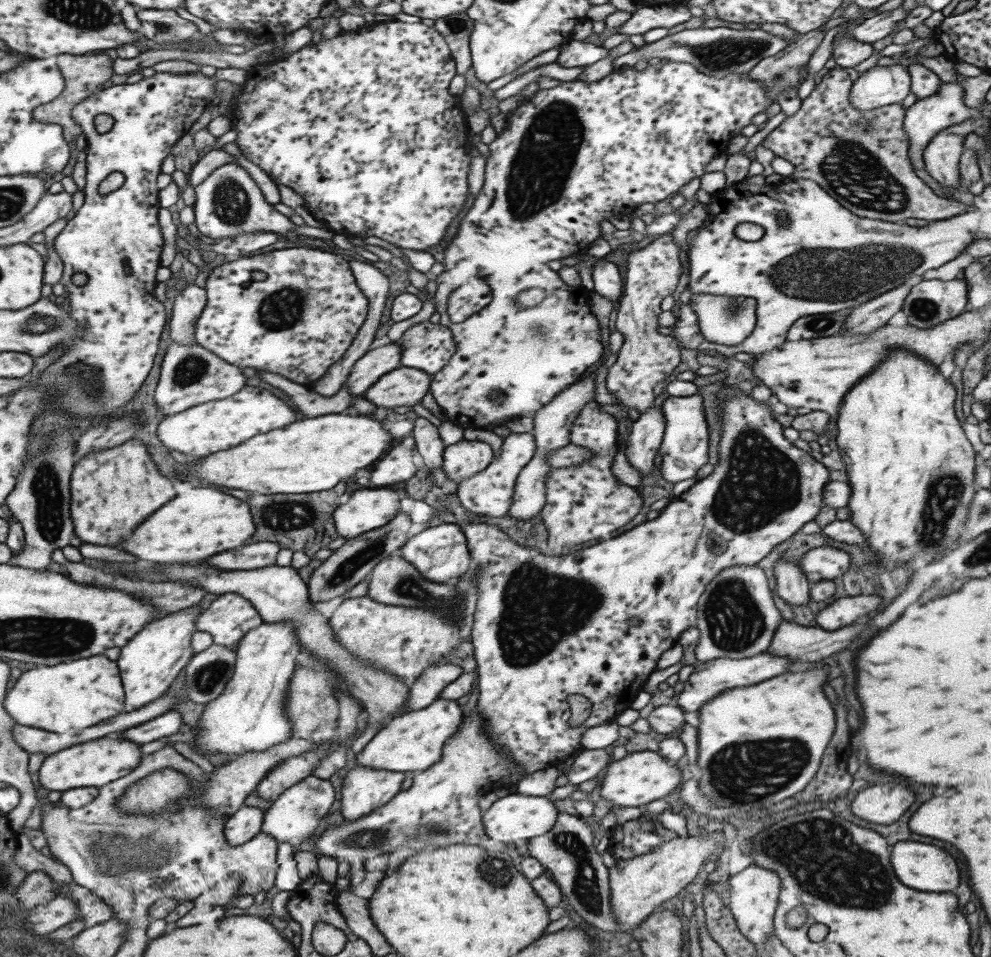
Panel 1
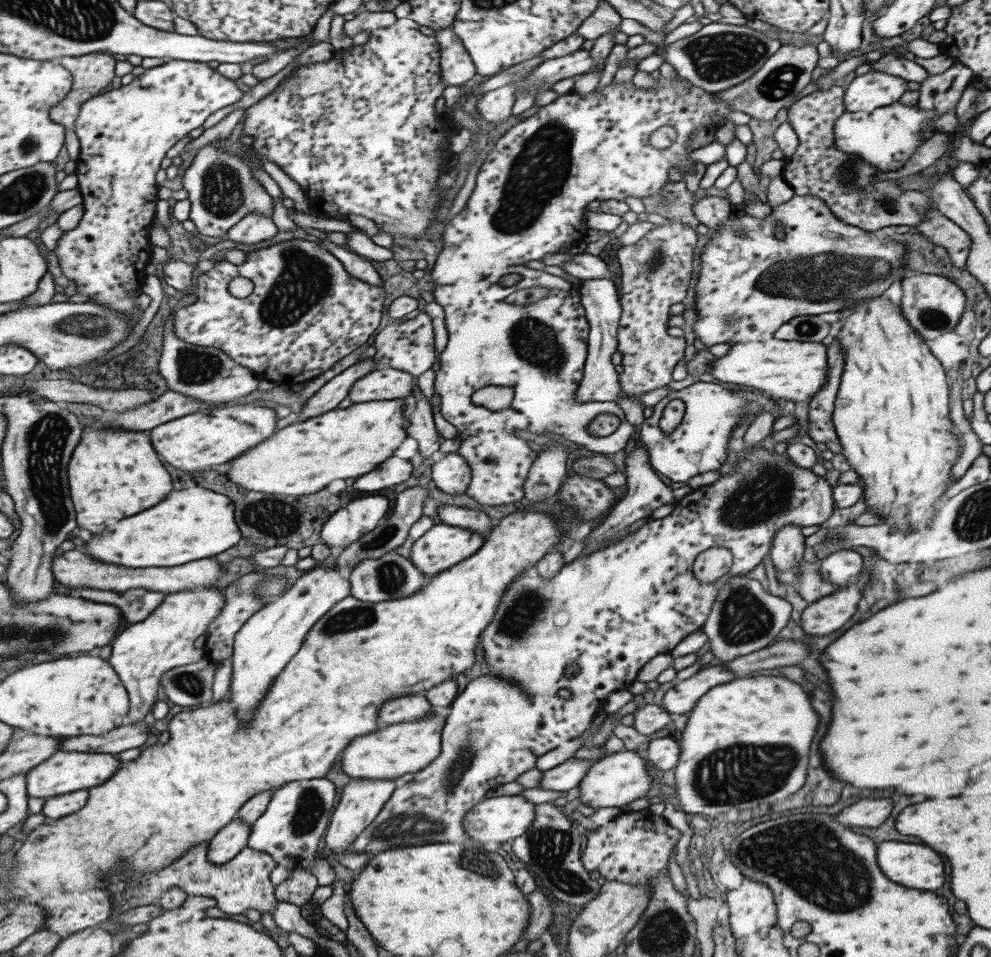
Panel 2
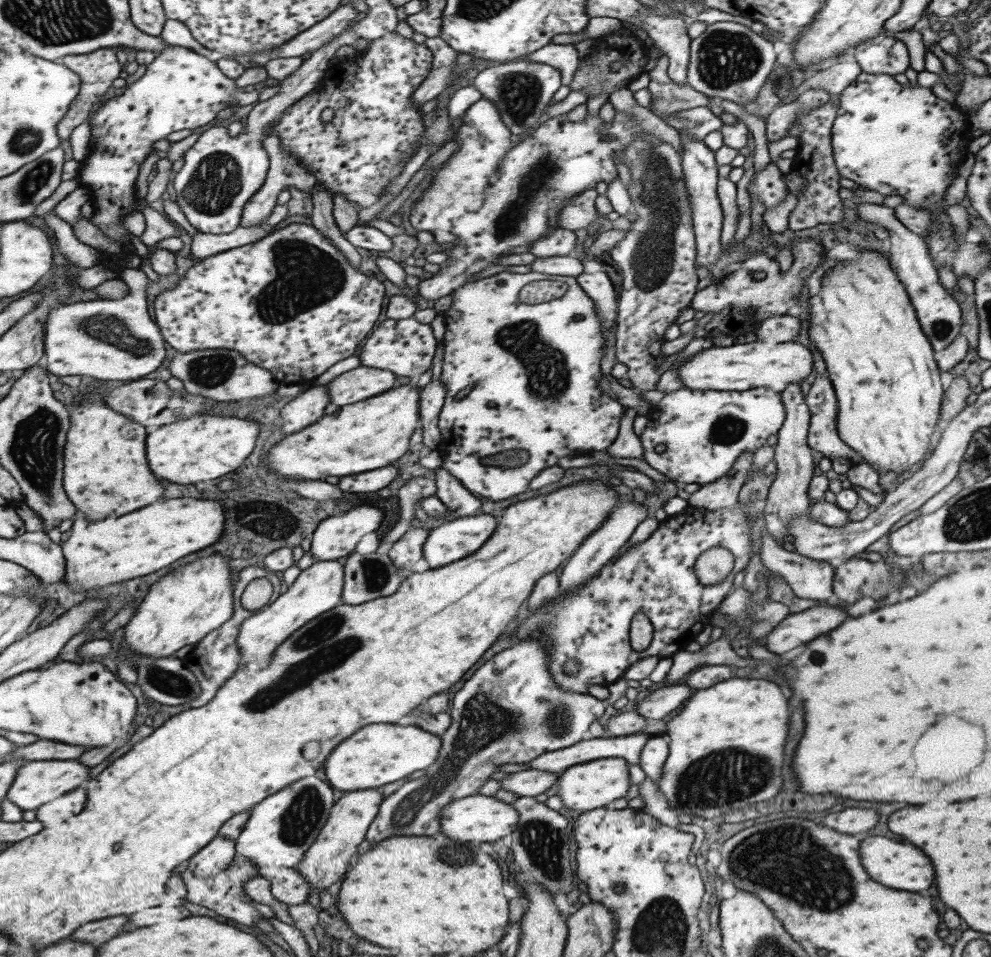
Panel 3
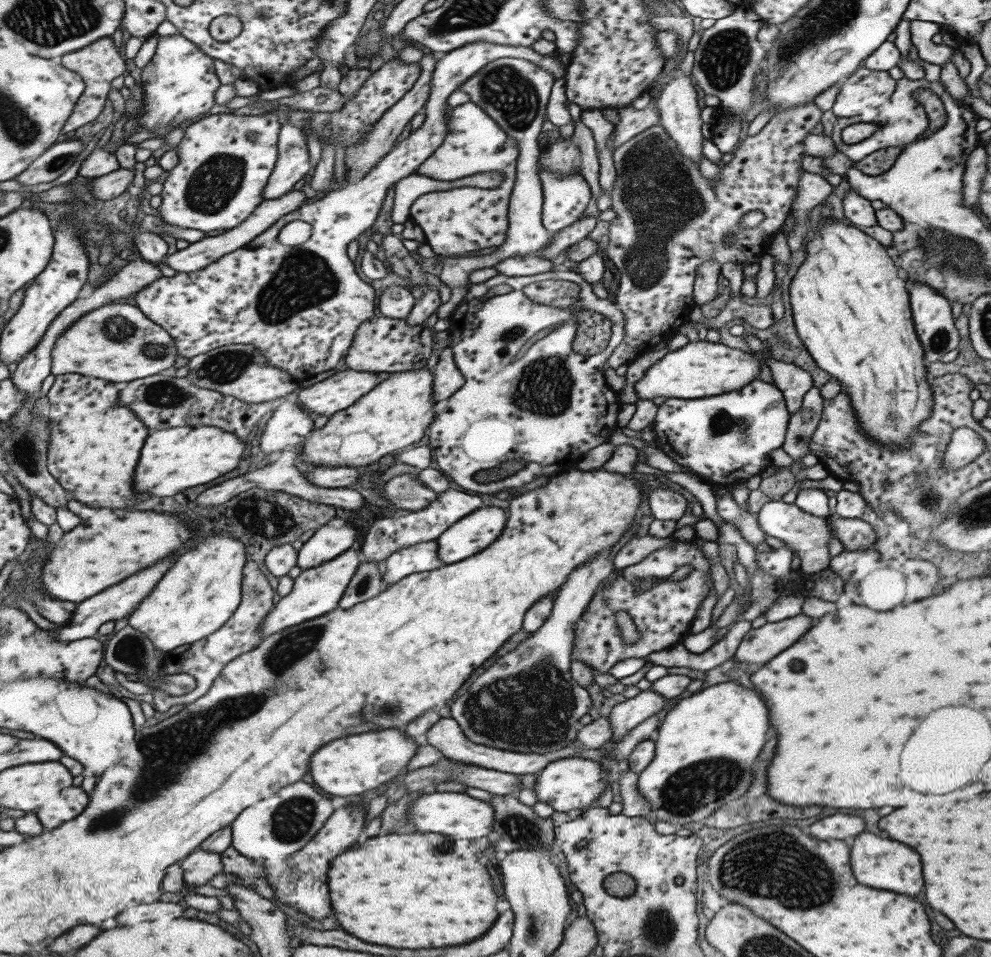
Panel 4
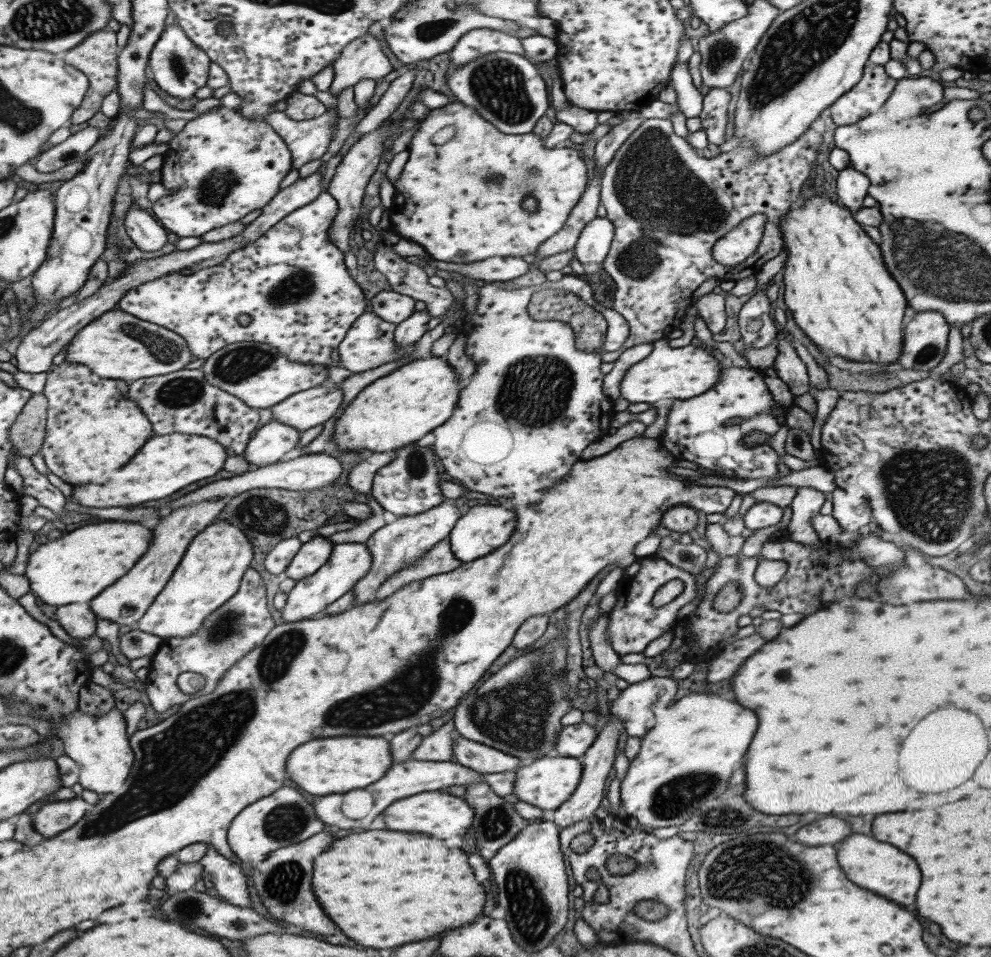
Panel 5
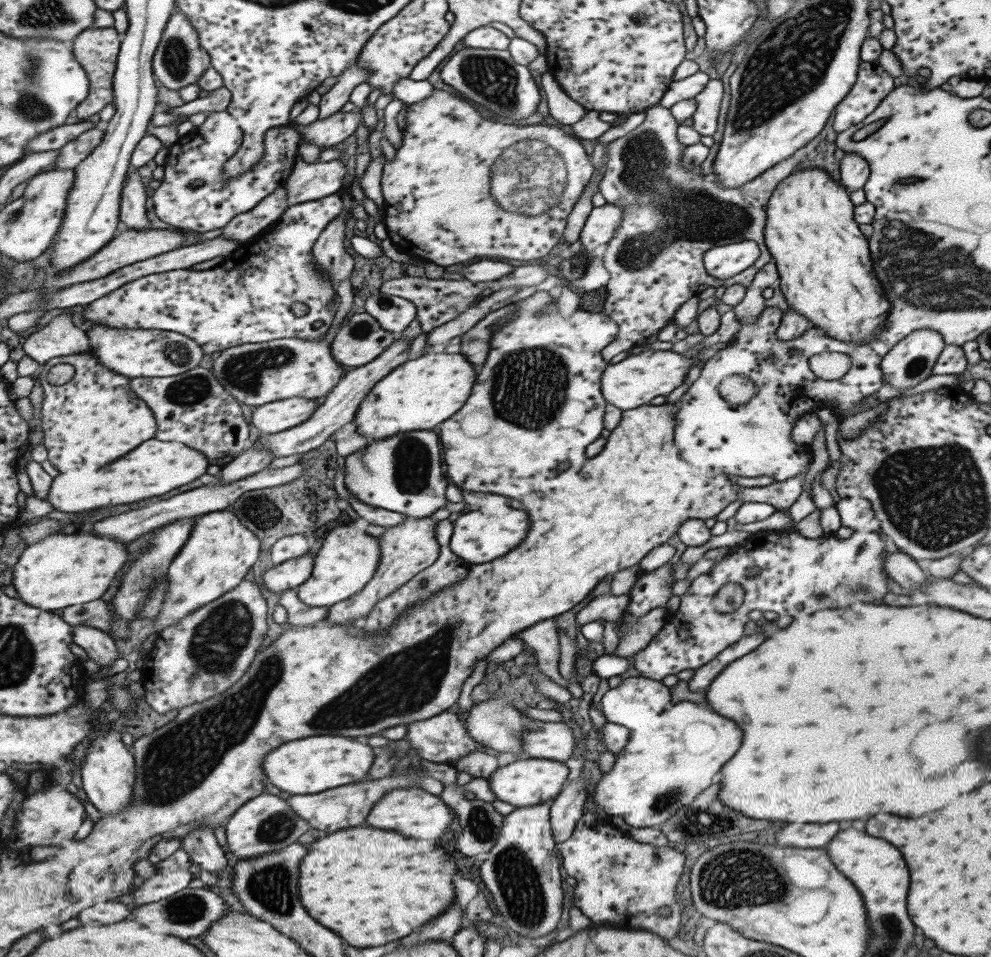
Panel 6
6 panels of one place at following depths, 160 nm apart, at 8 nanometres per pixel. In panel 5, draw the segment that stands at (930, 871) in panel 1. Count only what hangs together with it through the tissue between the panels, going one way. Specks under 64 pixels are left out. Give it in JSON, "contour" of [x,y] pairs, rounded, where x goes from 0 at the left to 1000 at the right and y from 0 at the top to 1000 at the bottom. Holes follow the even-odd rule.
{"contour":[[[859,871],[847,882],[845,901],[851,909],[851,913],[855,915],[855,920],[865,924],[867,928],[873,928],[885,936],[891,936],[911,949],[917,949],[921,945],[925,926],[929,922],[927,920],[929,913],[921,901],[921,897],[917,897],[915,892],[905,888],[903,884],[897,884],[893,880],[885,880],[877,874],[871,874],[871,871]]]}

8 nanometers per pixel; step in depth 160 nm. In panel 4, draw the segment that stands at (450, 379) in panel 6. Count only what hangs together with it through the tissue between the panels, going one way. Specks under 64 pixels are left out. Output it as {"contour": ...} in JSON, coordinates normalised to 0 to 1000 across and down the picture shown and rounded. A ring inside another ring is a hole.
{"contour":[[[430,385],[424,386],[393,390],[392,395],[380,400],[354,424],[341,428],[334,436],[331,436],[326,446],[316,447],[310,458],[303,464],[304,471],[302,475],[306,482],[320,487],[358,487],[364,489],[380,483],[385,476],[405,471],[407,466],[425,460],[427,449],[438,440],[442,423],[437,418],[437,391]]]}

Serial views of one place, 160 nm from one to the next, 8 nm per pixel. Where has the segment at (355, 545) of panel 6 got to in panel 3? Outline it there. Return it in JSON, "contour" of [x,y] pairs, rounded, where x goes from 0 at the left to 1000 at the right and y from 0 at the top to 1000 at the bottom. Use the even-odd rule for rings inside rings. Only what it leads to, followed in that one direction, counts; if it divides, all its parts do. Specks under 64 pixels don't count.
{"contour":[[[322,586],[316,587],[311,594],[303,596],[304,600],[290,614],[287,621],[282,621],[271,633],[251,644],[244,650],[239,662],[239,677],[241,677],[242,694],[248,697],[261,698],[270,693],[277,677],[294,665],[306,651],[316,648],[322,642],[327,642],[344,631],[346,611],[345,586]]]}

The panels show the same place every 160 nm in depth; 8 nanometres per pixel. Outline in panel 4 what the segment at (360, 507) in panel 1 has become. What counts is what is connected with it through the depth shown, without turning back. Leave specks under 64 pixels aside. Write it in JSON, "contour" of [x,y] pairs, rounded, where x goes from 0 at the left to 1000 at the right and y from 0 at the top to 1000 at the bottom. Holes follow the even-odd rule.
{"contour":[[[352,546],[341,552],[326,548],[299,576],[299,590],[305,597],[333,586],[350,575],[359,560],[360,554]]]}

